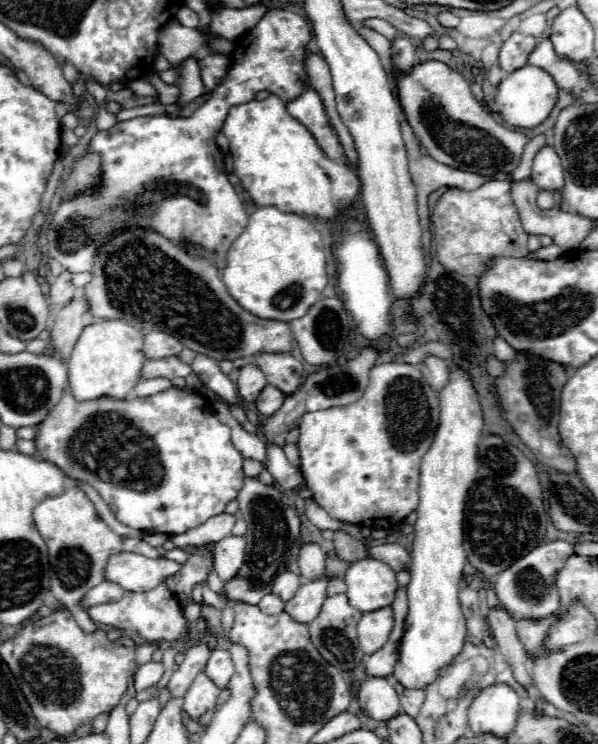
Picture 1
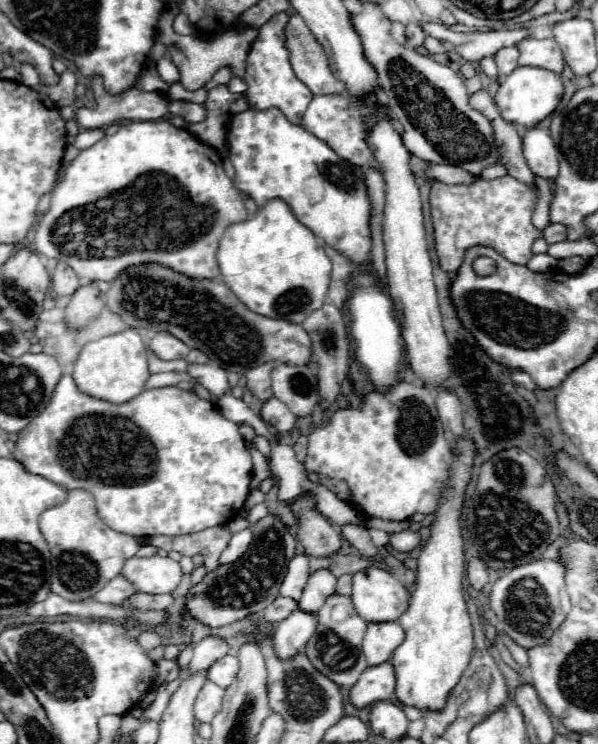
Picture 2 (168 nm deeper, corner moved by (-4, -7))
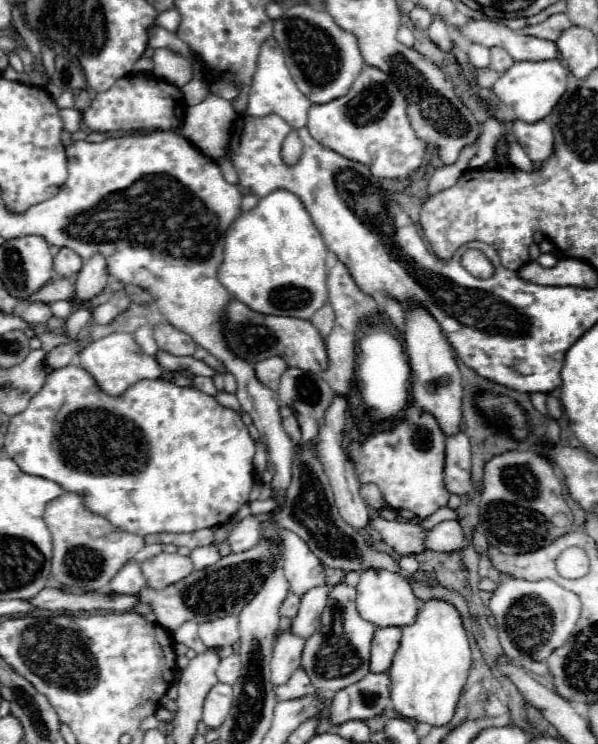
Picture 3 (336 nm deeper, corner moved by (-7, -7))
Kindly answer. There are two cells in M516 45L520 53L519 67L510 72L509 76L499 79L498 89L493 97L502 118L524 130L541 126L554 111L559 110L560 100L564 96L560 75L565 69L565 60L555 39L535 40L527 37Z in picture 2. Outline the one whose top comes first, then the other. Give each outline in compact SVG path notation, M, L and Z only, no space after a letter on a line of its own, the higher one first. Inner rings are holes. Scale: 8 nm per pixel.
M527 37L516 45L520 53L518 60L520 66L545 68L558 75L561 75L565 69L565 60L555 39L535 40Z
M520 65L509 76L499 79L498 89L493 94L502 118L520 130L541 126L549 120L550 115L559 110L562 96L564 86L560 75L545 68Z

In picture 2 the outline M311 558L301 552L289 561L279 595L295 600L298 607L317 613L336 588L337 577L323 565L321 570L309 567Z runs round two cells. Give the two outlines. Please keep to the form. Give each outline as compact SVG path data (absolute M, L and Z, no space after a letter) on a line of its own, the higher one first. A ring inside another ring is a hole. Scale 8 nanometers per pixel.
M304 552L298 553L289 561L285 578L280 586L280 596L299 602L312 570L312 566L309 567L309 562L312 562L312 560Z
M323 565L321 570L313 568L298 602L298 607L307 612L317 613L327 598L334 594L337 579L326 565Z

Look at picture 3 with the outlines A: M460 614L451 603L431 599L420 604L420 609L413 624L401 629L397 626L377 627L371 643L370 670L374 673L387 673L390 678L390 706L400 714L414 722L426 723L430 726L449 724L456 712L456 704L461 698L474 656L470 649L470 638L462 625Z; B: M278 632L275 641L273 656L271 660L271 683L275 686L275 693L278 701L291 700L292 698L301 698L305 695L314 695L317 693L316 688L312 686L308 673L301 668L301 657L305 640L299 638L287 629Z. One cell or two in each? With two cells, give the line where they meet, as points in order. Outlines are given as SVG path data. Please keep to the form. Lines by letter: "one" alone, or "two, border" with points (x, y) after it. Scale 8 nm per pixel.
A: two, border (401, 628), (399, 645), (393, 655), (391, 664), (386, 670), (387, 672)
B: two, border (300, 667), (283, 683), (275, 687)

